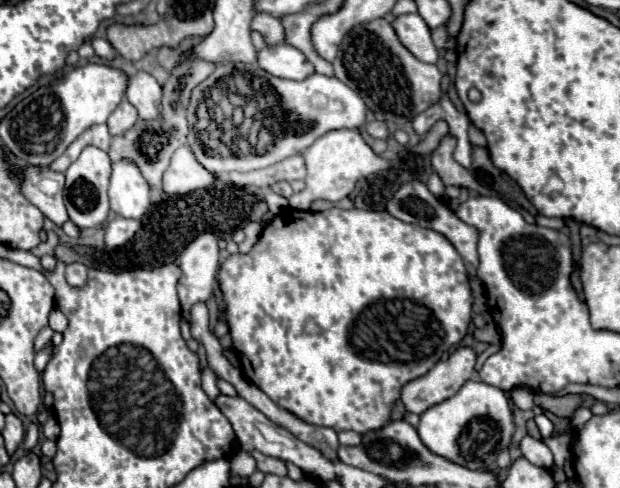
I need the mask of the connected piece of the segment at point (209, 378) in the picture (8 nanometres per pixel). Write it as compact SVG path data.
M204 368L204 370L202 370L202 388L204 388L204 392L206 392L212 400L220 394L220 390L216 388L216 376L214 376L214 372L212 372L210 368Z

